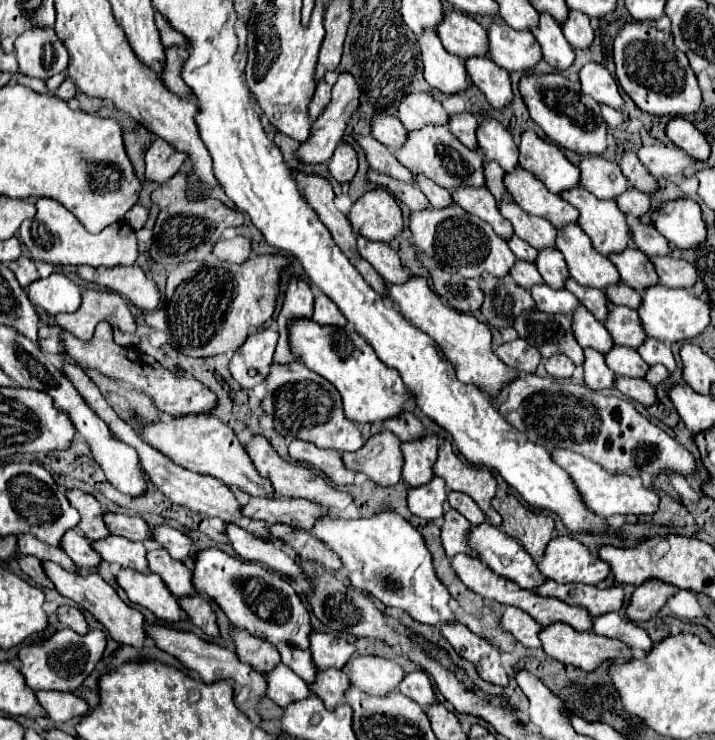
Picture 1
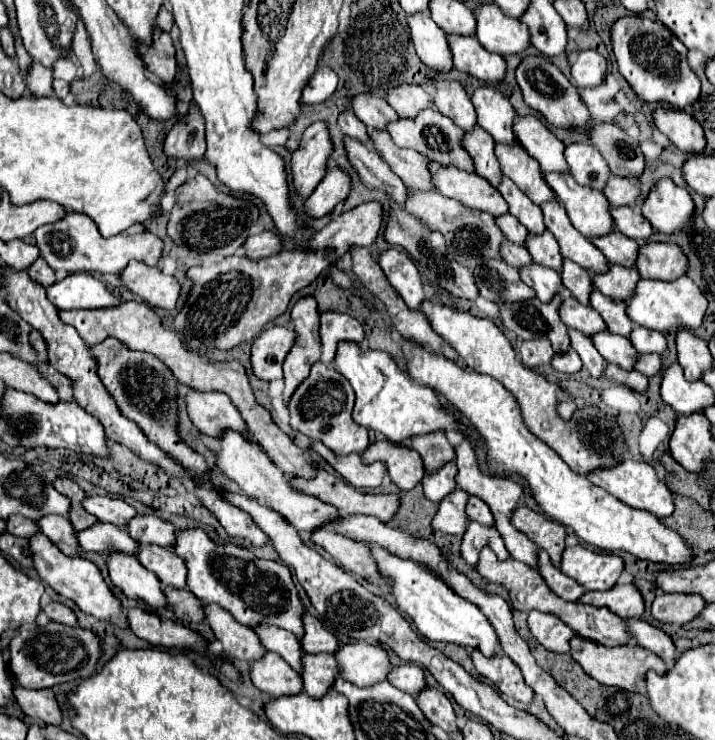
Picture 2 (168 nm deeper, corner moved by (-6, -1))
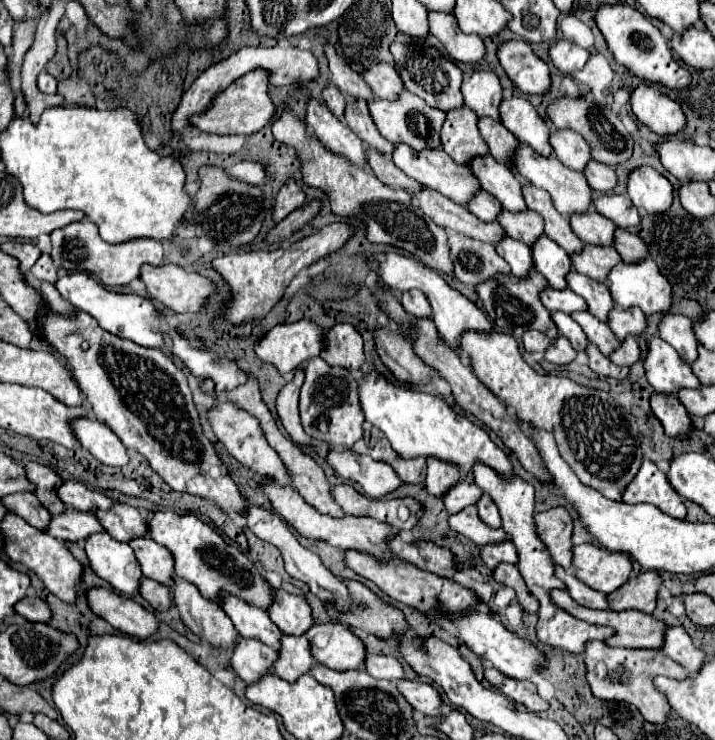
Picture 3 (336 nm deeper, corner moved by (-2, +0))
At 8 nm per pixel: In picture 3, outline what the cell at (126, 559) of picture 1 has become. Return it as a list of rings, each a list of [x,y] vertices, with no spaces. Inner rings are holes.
[[[68,509],[60,517],[52,517],[48,533],[60,541],[82,541],[94,533],[104,533],[104,527],[94,513]]]

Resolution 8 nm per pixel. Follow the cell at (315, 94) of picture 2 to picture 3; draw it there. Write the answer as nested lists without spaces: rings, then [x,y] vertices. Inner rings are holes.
[[[274,45],[274,47],[246,47],[240,49],[238,53],[230,55],[228,59],[222,59],[214,65],[210,65],[194,83],[192,87],[182,95],[182,101],[178,105],[178,109],[172,115],[172,131],[182,131],[184,127],[190,127],[190,117],[196,113],[204,113],[208,111],[208,107],[212,107],[212,101],[216,99],[216,93],[222,93],[232,81],[236,81],[238,77],[242,77],[244,73],[252,71],[252,69],[266,69],[270,71],[270,83],[276,87],[284,87],[284,85],[302,85],[302,83],[310,83],[314,79],[318,79],[320,69],[318,69],[318,61],[310,51],[302,51],[298,47],[292,45]]]

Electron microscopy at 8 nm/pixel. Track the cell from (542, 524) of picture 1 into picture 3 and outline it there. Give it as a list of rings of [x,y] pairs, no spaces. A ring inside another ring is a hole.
[[[556,507],[534,515],[536,535],[546,545],[552,561],[568,569],[572,565],[572,517],[564,507]]]

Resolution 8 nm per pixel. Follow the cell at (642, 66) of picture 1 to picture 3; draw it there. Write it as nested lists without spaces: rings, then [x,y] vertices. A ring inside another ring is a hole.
[[[624,3],[604,5],[596,13],[596,23],[598,23],[598,29],[602,31],[614,59],[620,65],[624,65],[634,77],[648,81],[648,83],[660,83],[660,85],[664,85],[668,89],[676,89],[676,91],[680,91],[692,83],[690,71],[684,69],[674,59],[670,39],[664,37],[662,31],[656,25],[652,25],[640,11],[636,11]]]

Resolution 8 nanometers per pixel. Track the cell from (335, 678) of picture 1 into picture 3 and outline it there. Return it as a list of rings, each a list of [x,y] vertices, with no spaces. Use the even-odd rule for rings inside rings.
[[[282,635],[282,649],[278,653],[274,673],[284,681],[298,681],[298,677],[312,673],[316,659],[310,651],[310,641],[306,637]]]

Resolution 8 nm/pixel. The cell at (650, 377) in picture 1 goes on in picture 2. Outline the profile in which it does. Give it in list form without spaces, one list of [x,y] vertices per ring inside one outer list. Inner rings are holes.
[[[638,354],[634,370],[642,372],[644,376],[654,376],[660,370],[660,366],[662,366],[662,362],[660,362],[658,354]]]

